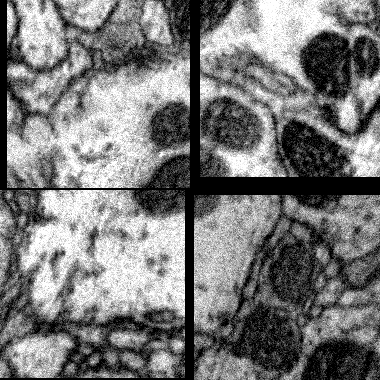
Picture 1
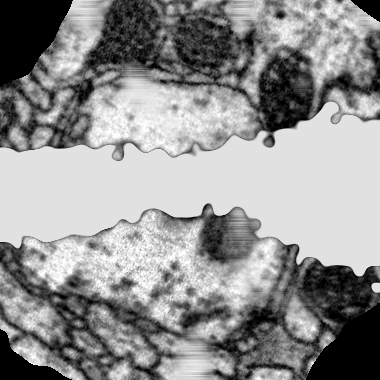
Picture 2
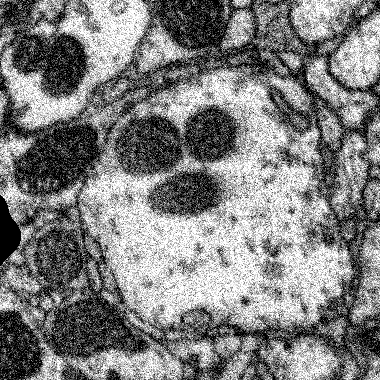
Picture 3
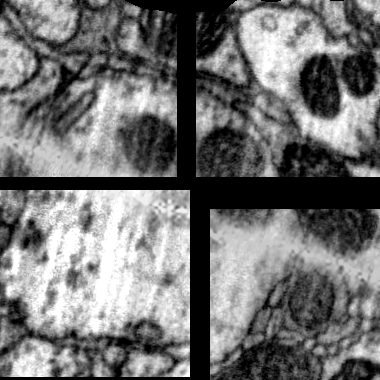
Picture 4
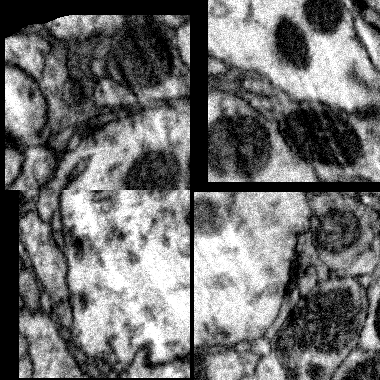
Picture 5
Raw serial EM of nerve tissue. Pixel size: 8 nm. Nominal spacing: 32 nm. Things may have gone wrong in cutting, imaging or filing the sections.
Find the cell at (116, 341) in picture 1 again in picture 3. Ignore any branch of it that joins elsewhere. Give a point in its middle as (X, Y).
(226, 346)

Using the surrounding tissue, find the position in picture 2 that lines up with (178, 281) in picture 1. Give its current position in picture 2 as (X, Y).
(122, 127)

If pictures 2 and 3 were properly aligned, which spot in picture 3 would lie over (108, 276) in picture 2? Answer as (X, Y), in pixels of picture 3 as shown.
(307, 214)

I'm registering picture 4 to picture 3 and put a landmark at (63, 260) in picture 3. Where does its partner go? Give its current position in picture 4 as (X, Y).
(305, 304)

